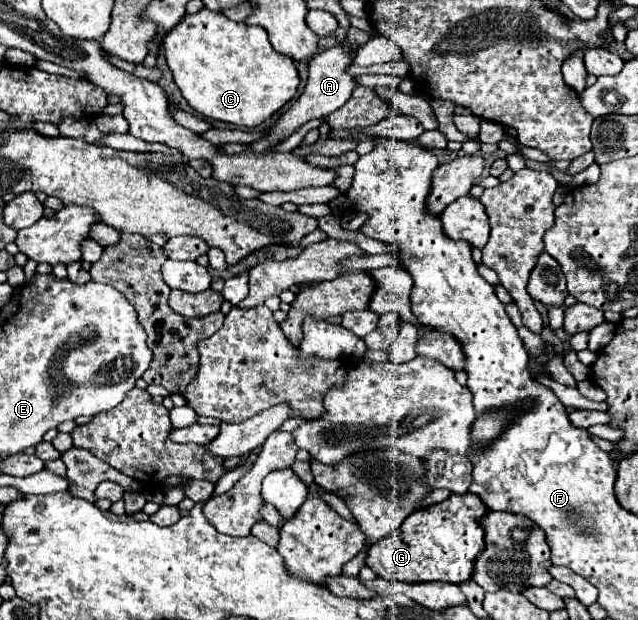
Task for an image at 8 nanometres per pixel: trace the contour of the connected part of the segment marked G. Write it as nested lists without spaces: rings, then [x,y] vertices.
[[[452,494],[448,500],[420,508],[412,512],[398,530],[378,540],[366,558],[366,564],[386,580],[400,582],[430,582],[442,580],[460,584],[470,580],[474,570],[474,558],[486,548],[484,530],[478,522],[482,514],[488,514],[486,506],[476,494]]]

